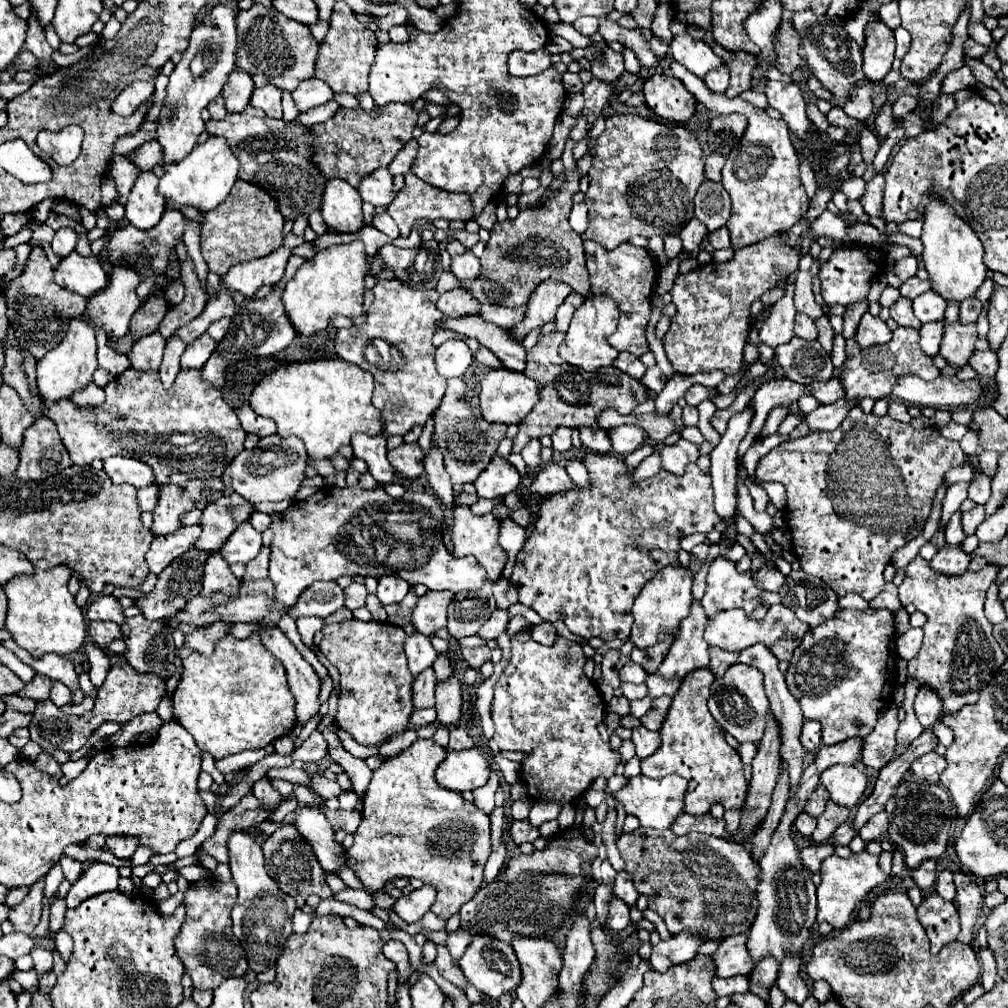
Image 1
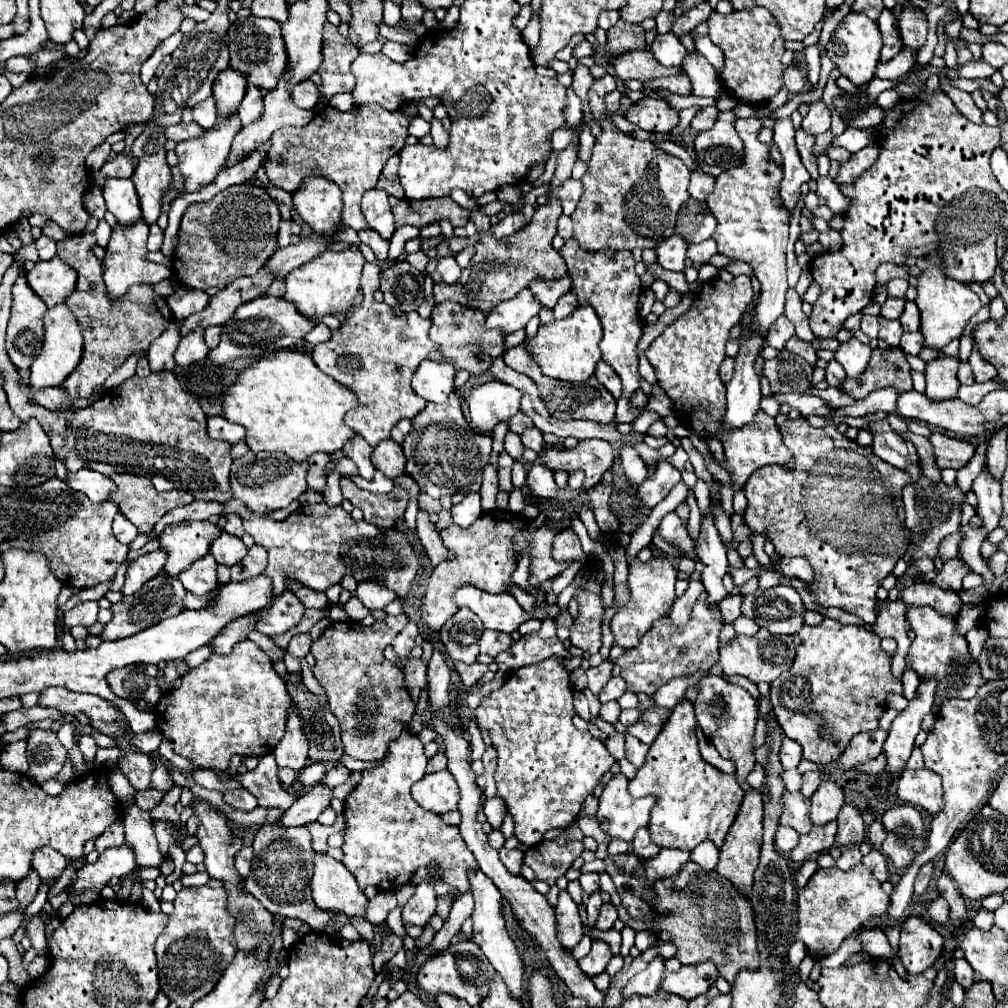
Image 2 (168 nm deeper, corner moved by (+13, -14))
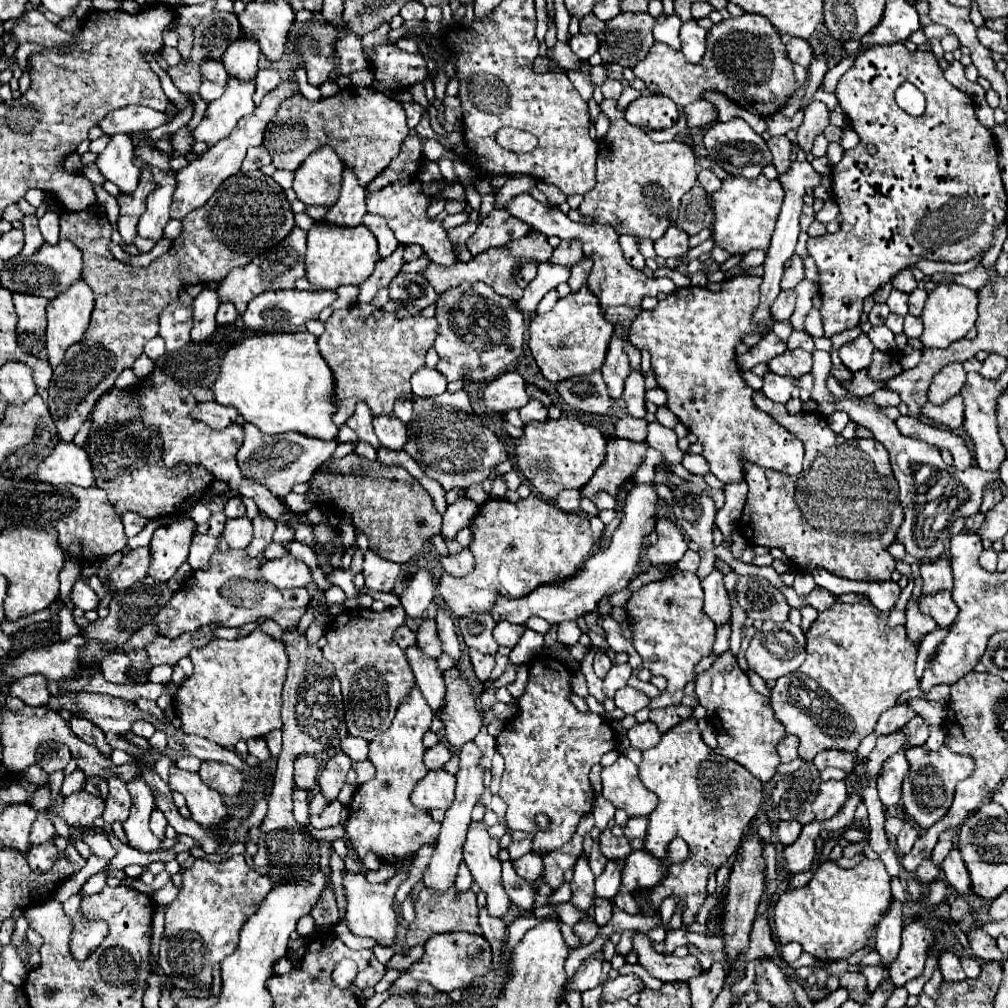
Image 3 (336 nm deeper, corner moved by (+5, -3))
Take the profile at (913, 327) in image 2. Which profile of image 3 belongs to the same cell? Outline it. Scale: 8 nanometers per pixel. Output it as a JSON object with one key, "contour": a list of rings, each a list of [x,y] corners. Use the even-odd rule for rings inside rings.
{"contour":[[[918,287],[910,293],[910,313],[912,315],[920,315],[922,309],[924,309],[924,303],[926,303],[926,297],[928,297],[928,291],[924,287]]]}

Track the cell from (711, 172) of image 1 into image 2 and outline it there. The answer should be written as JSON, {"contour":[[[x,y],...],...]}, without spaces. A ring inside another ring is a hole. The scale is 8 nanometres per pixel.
{"contour":[[[692,172],[692,180],[688,186],[690,196],[694,196],[696,200],[704,200],[706,194],[710,194],[710,190],[714,190],[714,178],[702,172]]]}

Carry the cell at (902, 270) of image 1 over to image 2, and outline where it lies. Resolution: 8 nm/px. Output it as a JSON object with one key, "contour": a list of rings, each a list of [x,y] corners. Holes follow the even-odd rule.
{"contour":[[[892,278],[886,286],[888,286],[888,296],[892,296],[892,298],[904,298],[906,288],[908,288],[908,280],[904,280],[904,278]]]}

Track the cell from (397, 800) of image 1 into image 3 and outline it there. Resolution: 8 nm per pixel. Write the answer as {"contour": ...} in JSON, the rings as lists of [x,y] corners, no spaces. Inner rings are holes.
{"contour":[[[414,687],[410,695],[398,705],[396,717],[388,727],[388,731],[370,741],[368,759],[376,767],[376,777],[366,785],[358,787],[350,803],[350,817],[346,821],[346,831],[360,857],[372,851],[382,861],[396,863],[408,857],[410,853],[416,853],[422,845],[436,843],[440,823],[436,823],[430,817],[430,813],[416,811],[416,807],[410,803],[416,779],[422,779],[428,773],[422,761],[422,755],[426,751],[422,737],[430,729],[432,719],[434,719],[432,709],[428,707],[418,687]]]}

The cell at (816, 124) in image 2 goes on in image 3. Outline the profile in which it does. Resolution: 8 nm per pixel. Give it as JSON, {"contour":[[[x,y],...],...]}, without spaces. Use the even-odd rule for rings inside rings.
{"contour":[[[810,103],[804,111],[804,121],[798,127],[798,145],[804,153],[810,153],[816,135],[820,135],[828,125],[828,107],[824,103]]]}

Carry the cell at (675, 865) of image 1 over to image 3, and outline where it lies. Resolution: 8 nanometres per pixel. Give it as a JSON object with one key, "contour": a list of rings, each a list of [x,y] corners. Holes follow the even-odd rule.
{"contour":[[[766,957],[762,959],[762,963],[758,963],[758,977],[756,977],[756,985],[758,985],[758,993],[762,1001],[768,1001],[772,1005],[786,1005],[794,1001],[794,991],[788,985],[788,977],[776,967],[776,963],[768,961]]]}

